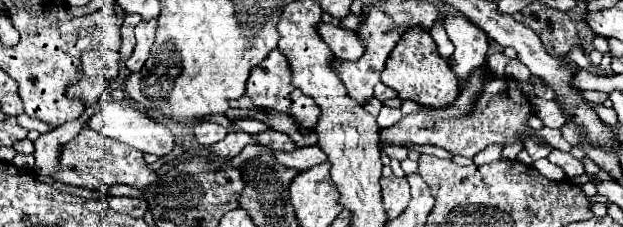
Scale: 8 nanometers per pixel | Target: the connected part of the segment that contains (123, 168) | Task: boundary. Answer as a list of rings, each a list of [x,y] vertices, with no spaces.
[[[86,125],[70,143],[64,143],[58,161],[60,165],[58,171],[52,175],[52,179],[70,187],[84,187],[108,193],[108,189],[114,185],[132,185],[144,191],[150,183],[158,181],[158,173],[148,169],[144,153],[136,151],[134,147],[128,147],[126,143],[118,143],[114,139],[104,137],[90,125]]]

